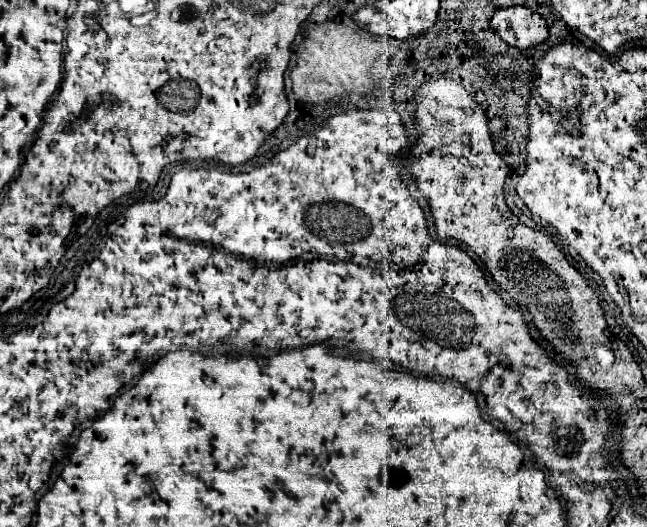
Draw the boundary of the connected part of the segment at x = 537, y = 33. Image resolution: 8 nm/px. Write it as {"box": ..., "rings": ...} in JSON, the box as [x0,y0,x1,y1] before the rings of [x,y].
{"box":[490,7,548,49],"rings":[[[500,7],[490,19],[490,31],[500,35],[512,47],[530,49],[546,41],[548,25],[546,21],[528,7]]]}

